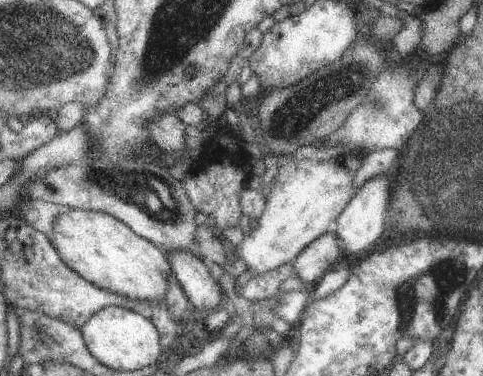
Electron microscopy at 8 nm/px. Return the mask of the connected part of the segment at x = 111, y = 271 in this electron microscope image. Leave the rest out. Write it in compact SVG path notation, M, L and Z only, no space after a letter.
M68 207L55 214L47 236L58 258L86 282L128 300L165 302L166 277L172 276L166 251L136 236L120 220L104 212Z

